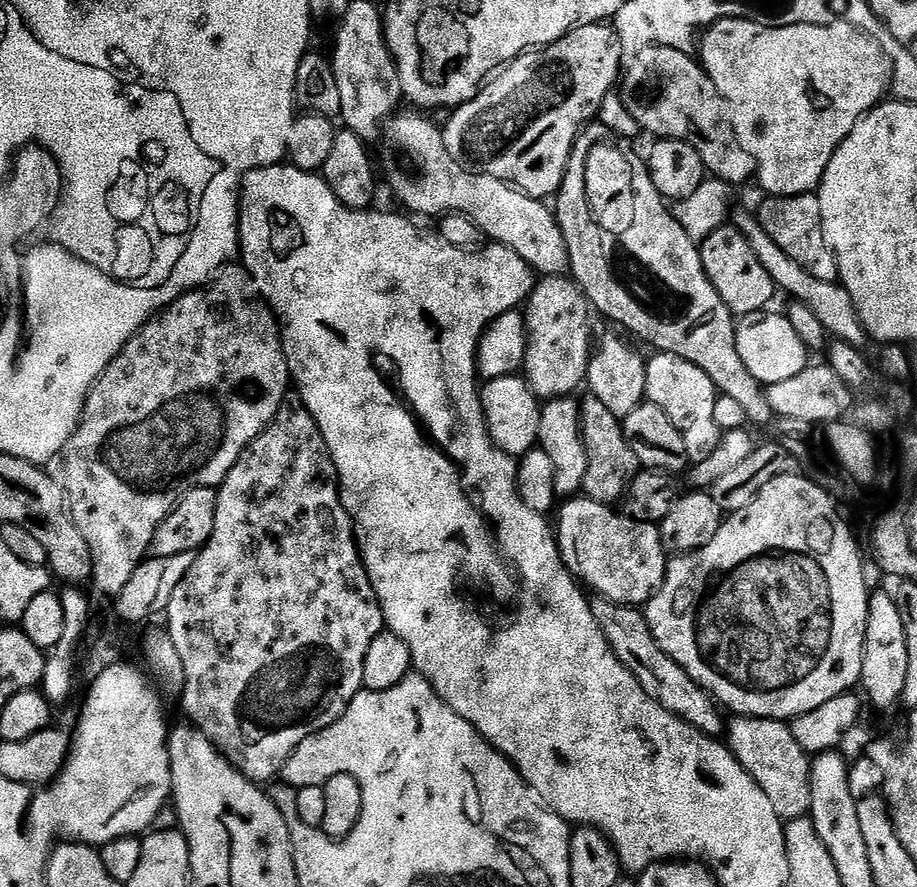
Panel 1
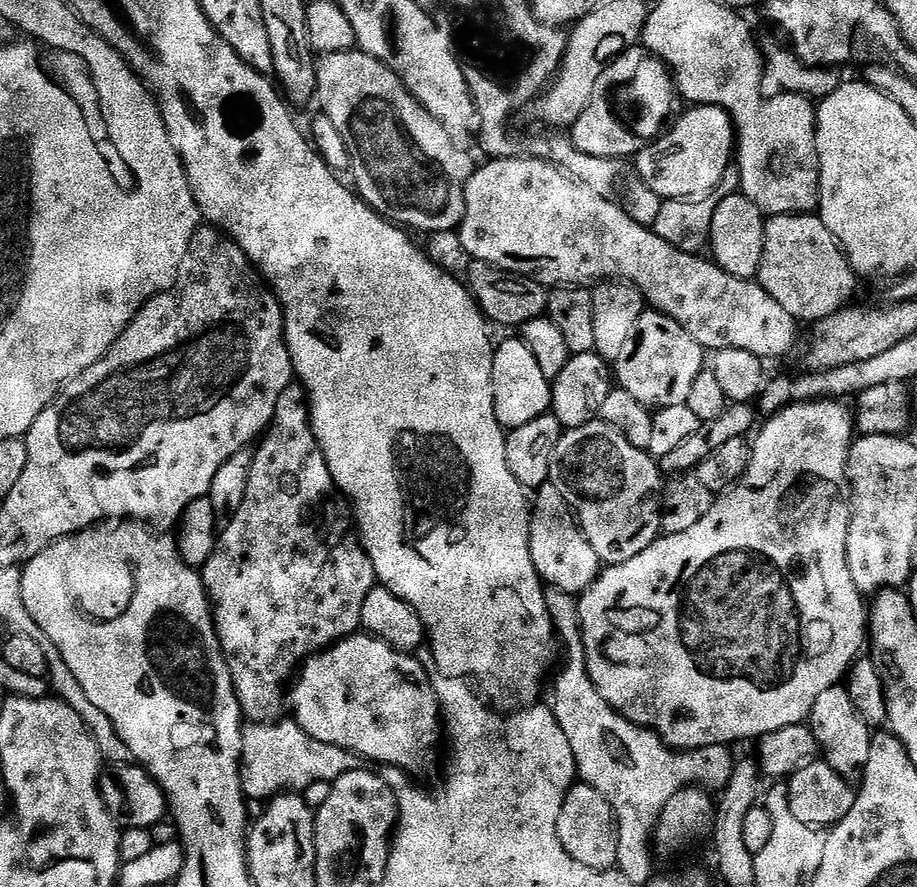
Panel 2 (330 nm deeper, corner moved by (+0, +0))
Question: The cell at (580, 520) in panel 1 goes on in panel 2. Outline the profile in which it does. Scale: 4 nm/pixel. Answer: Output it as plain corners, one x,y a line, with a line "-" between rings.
546,483
535,493
531,505
530,552
534,566
545,585
560,588
563,592
583,594
600,576
602,561
580,527
576,513
562,498
558,486

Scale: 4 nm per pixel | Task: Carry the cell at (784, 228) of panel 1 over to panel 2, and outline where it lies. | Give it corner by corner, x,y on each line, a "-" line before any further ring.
816,214
771,217
765,223
766,242
762,250
759,284
778,298
801,321
817,322
833,315
853,298
857,273
840,241

